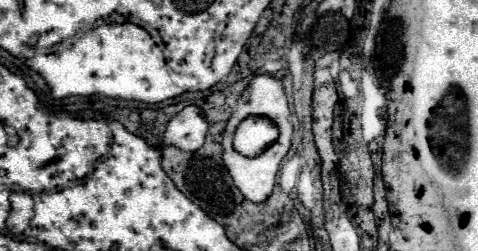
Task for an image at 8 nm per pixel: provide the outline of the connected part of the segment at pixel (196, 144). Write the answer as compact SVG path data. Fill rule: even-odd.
M188 105L184 107L176 117L170 119L168 123L168 129L164 133L164 141L162 145L176 145L180 149L200 149L202 143L204 143L204 137L206 137L206 131L208 131L208 123L204 119L204 113L200 107L196 105ZM174 131L180 131L178 137L180 141L176 141L178 137L176 135L170 135Z

